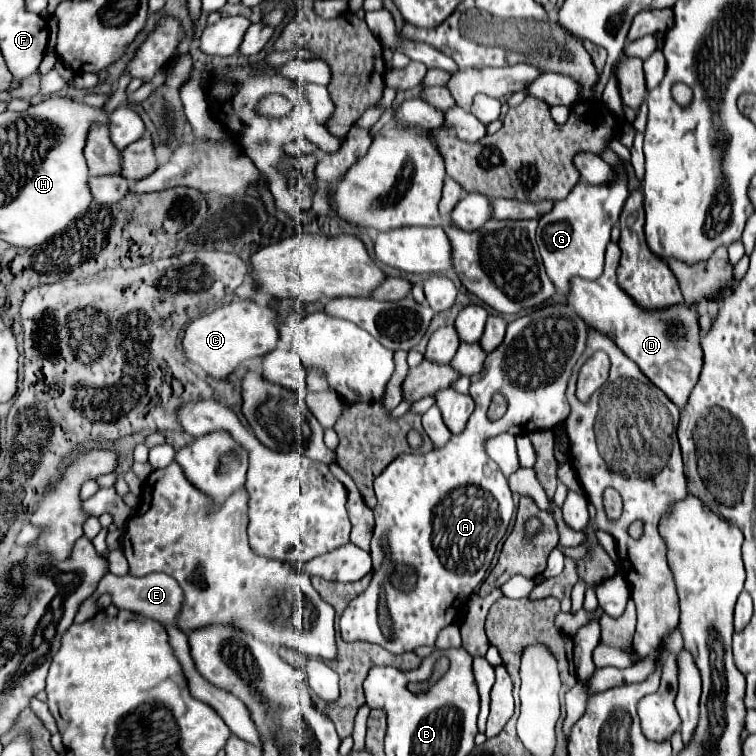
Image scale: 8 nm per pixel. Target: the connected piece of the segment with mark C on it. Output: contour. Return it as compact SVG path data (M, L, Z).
M231 301L229 305L223 305L215 309L213 313L207 313L195 321L191 321L185 327L183 335L183 349L185 359L189 363L201 365L203 373L213 379L225 379L229 373L233 373L243 361L253 357L263 357L269 351L275 349L279 331L275 325L277 313L269 307L259 307L255 301Z

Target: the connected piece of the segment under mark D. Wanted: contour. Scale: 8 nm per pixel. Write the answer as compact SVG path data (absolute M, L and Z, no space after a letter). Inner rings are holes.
M609 243L607 247L607 261L605 271L595 281L573 279L571 281L571 295L567 303L583 317L591 327L607 333L615 345L639 365L645 377L653 385L657 385L679 409L687 403L689 393L693 391L701 365L703 365L703 351L701 351L701 327L699 315L695 305L671 305L657 311L647 311L639 307L617 283L615 263L619 265L621 249L617 243Z

